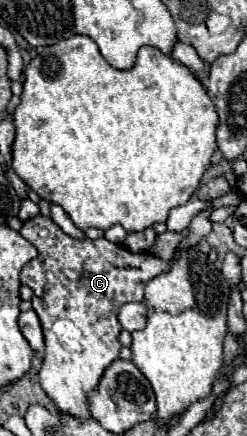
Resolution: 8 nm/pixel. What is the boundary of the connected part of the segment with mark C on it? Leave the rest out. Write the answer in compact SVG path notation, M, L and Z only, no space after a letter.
M202 212L190 222L188 236L180 240L170 262L148 252L132 254L128 248L112 244L106 238L74 240L42 214L24 222L20 234L38 250L38 256L20 272L20 282L34 290L32 306L46 340L46 356L38 376L42 390L62 414L80 420L90 418L88 392L98 388L104 370L118 358L122 348L118 342L122 326L116 318L120 306L144 300L144 286L152 278L168 272L182 250L194 248L212 230L208 216L210 212Z

